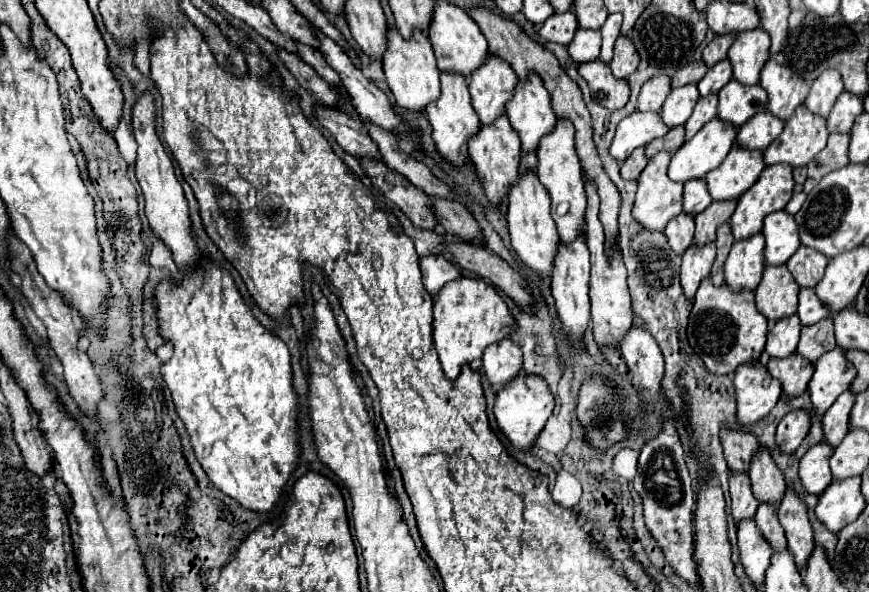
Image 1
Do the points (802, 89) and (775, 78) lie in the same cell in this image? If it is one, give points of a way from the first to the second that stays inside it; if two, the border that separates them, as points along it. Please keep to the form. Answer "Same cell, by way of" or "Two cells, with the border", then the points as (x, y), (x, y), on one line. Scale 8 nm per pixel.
Same cell, by way of (798, 85), (784, 86)

